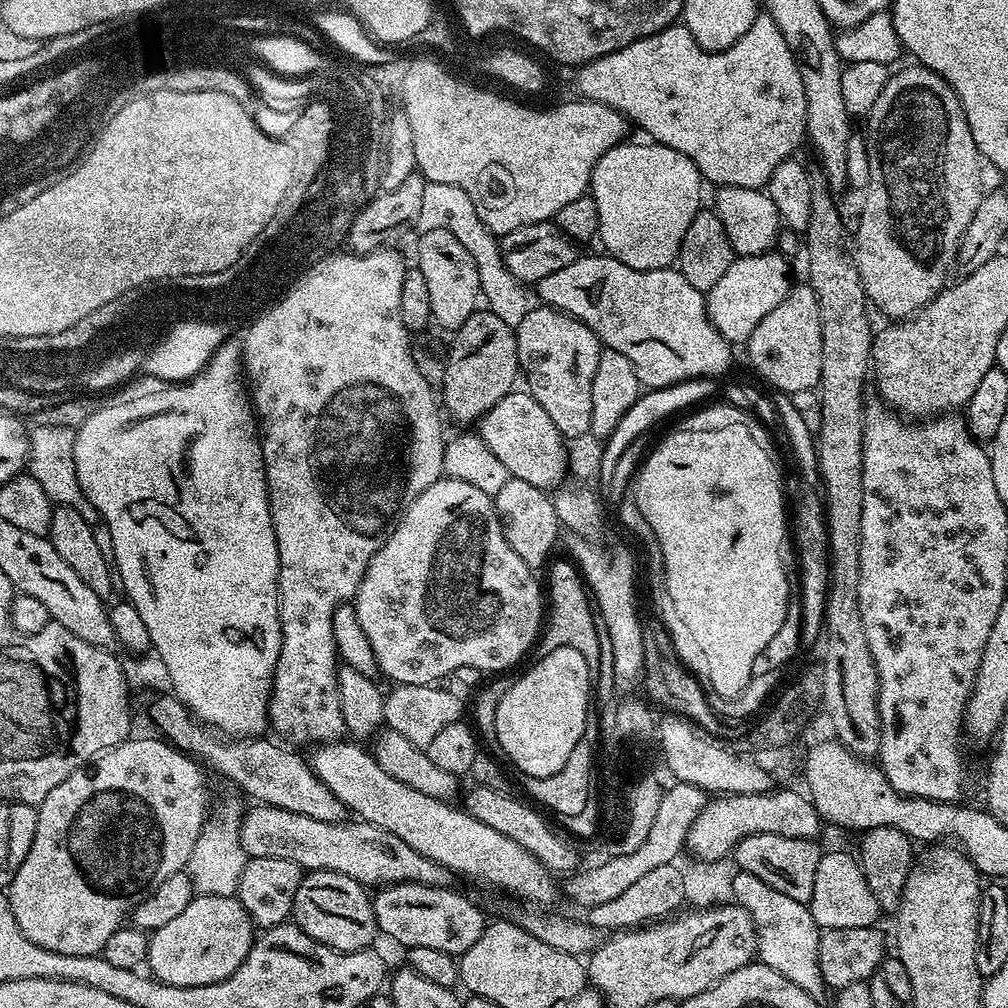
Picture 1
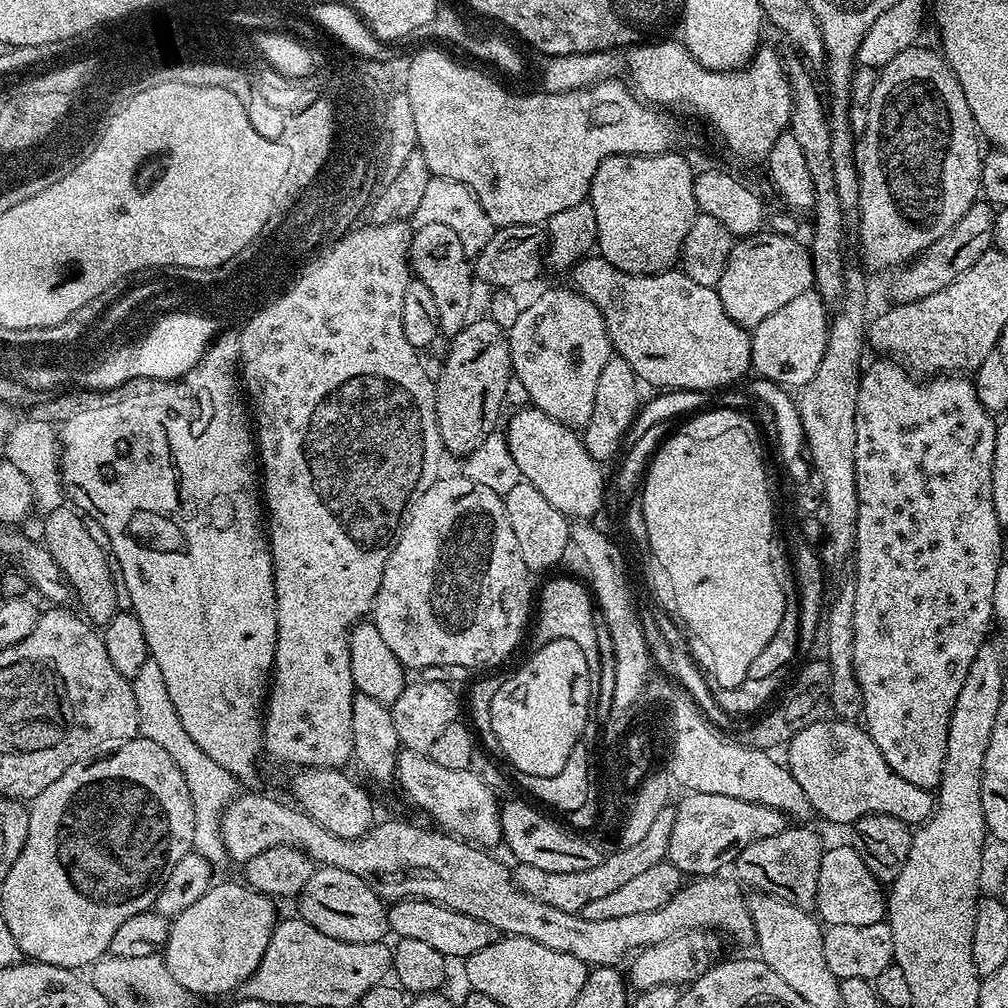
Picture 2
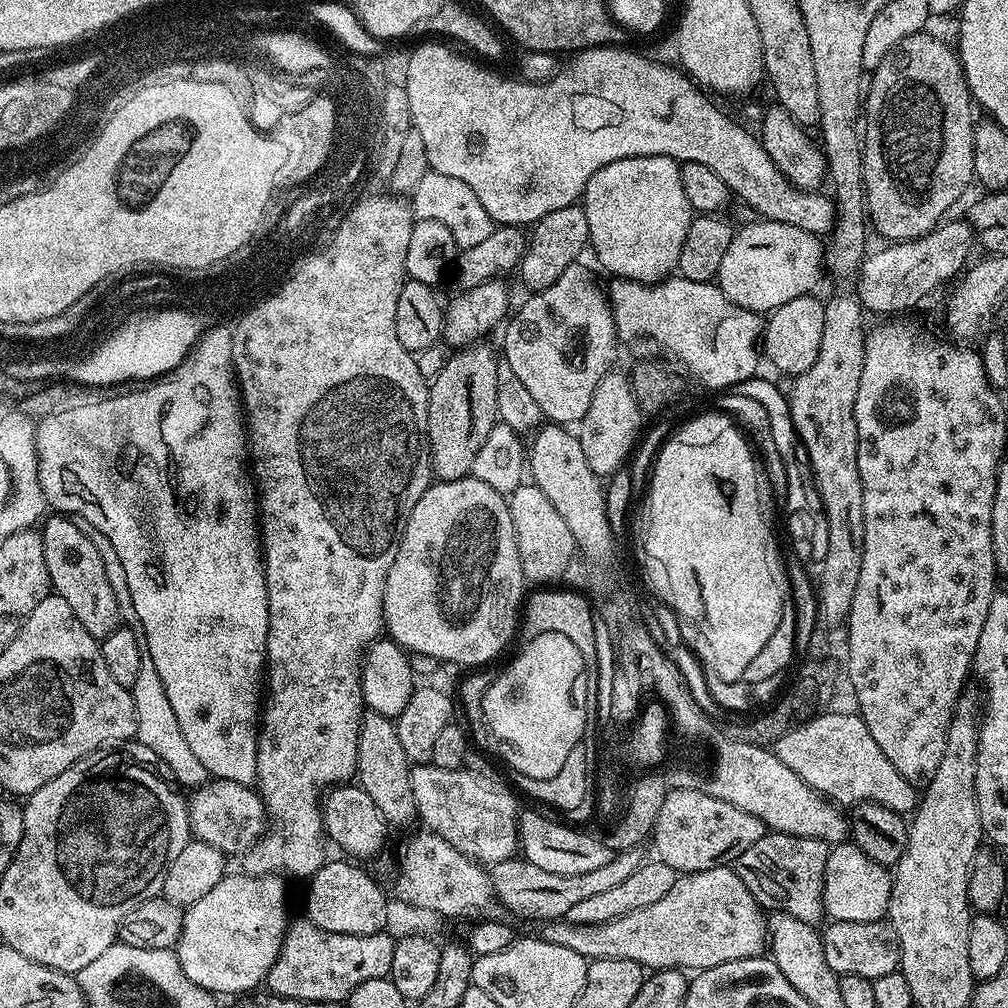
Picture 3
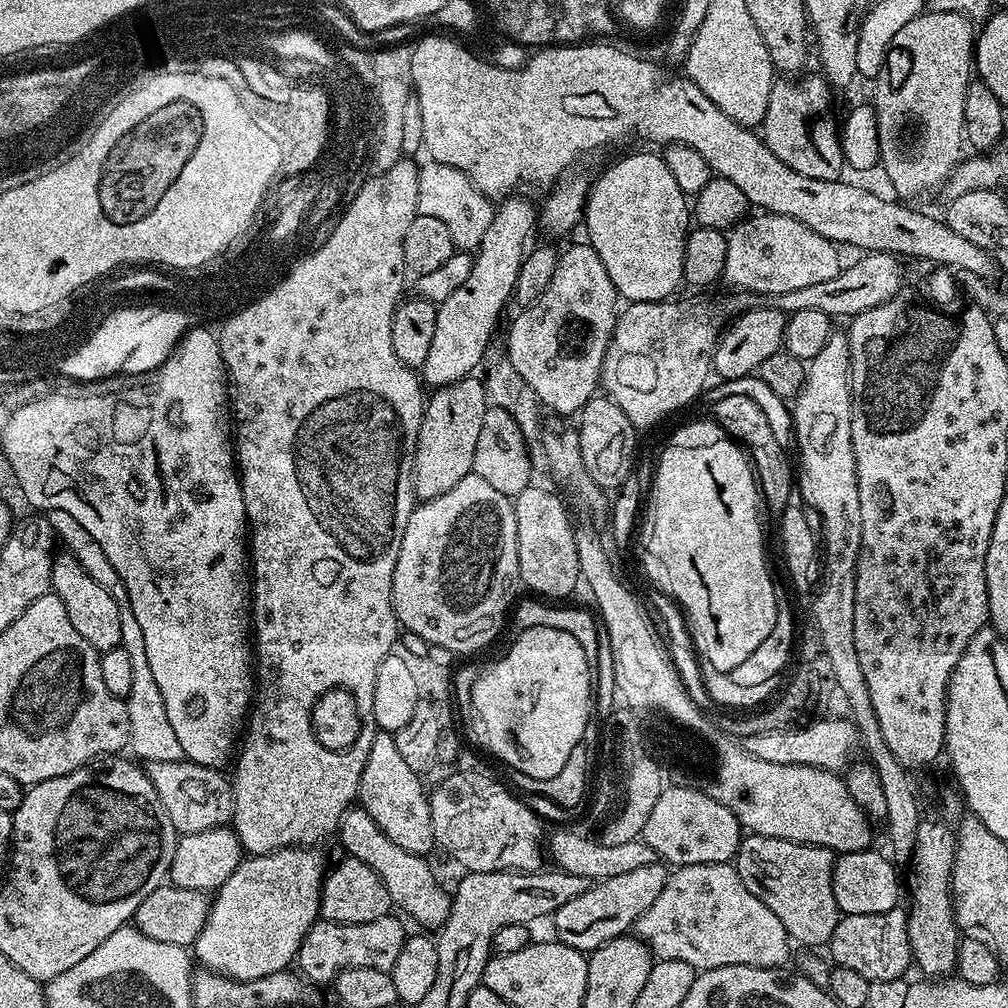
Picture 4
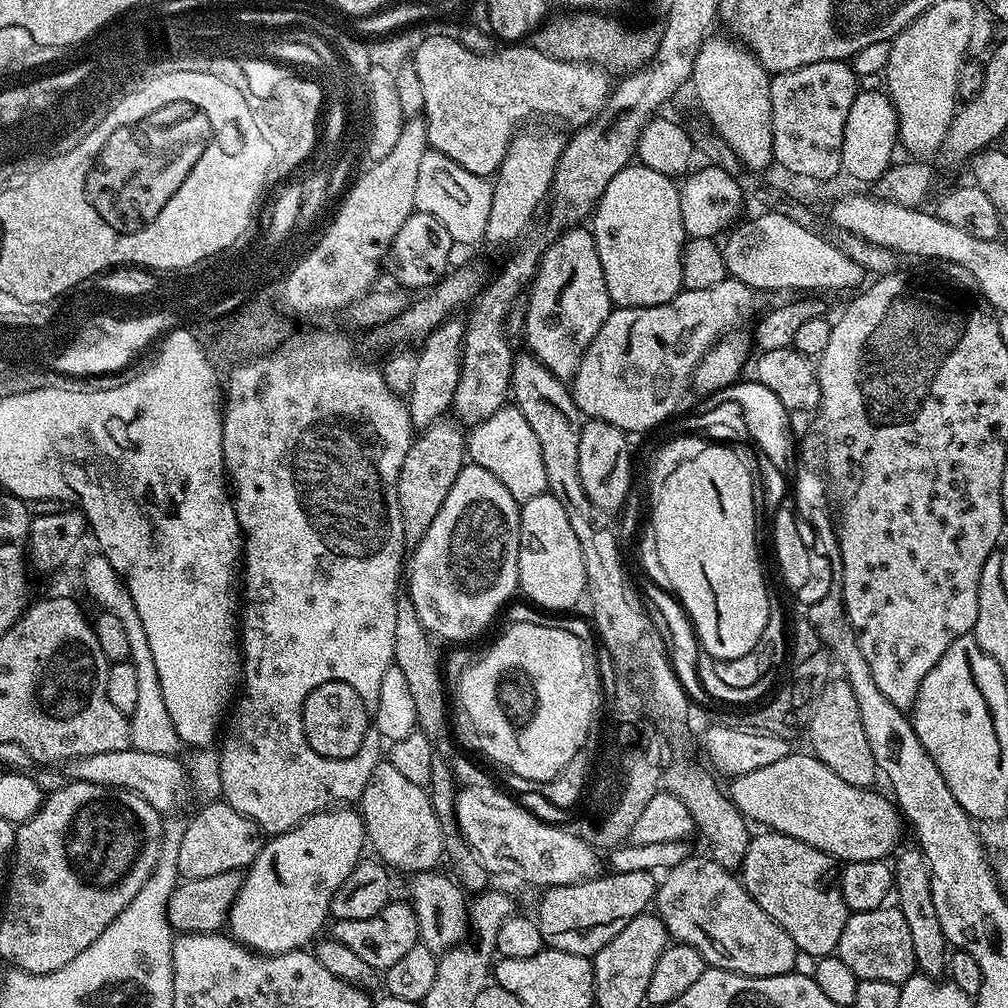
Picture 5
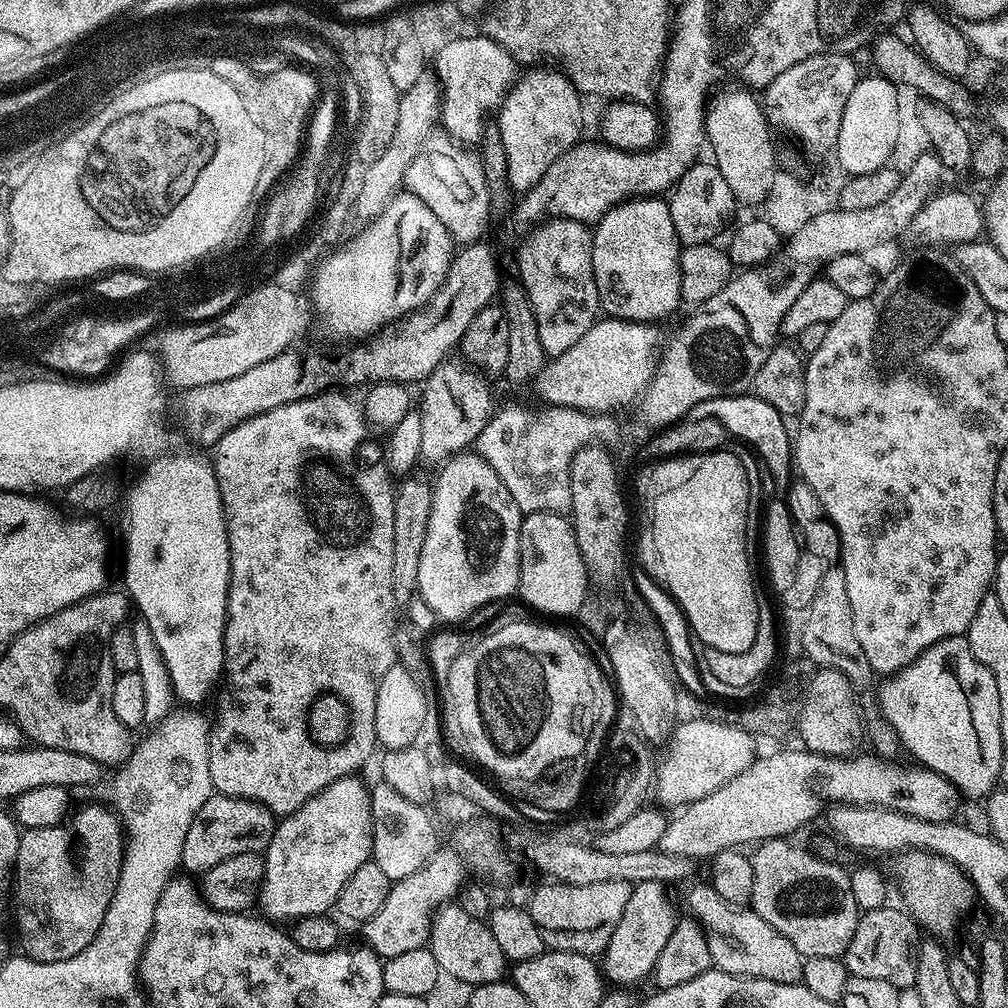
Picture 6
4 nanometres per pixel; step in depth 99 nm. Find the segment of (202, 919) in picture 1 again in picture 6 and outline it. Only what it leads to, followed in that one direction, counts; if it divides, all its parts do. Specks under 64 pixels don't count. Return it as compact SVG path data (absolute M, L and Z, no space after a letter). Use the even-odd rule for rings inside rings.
M359 775L347 776L312 796L298 810L277 823L264 858L264 877L260 883L258 908L269 921L295 922L307 916L325 915L335 905L342 886L358 866L372 858L372 793L369 785L360 781Z

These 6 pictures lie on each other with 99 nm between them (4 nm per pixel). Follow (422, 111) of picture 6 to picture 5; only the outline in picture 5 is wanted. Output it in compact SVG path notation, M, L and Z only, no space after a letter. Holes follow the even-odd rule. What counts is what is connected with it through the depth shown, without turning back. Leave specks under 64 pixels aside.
M420 118L405 119L394 150L382 162L368 164L365 172L351 181L339 201L343 209L340 219L336 218L320 248L296 268L294 279L285 283L290 313L307 317L319 309L335 308L358 294L363 296L376 283L382 272L379 260L389 255L402 222L412 216L416 207L414 186L418 186L418 165L422 163L422 154L429 150L427 123Z

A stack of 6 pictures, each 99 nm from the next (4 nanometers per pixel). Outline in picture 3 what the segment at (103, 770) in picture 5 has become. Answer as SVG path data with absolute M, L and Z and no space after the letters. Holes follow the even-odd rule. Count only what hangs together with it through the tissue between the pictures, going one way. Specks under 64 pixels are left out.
M212 778L199 785L193 792L196 793L192 797L189 795L186 803L188 805L188 826L195 839L206 842L225 854L231 854L231 852L243 854L263 835L266 827L264 803L249 785Z

